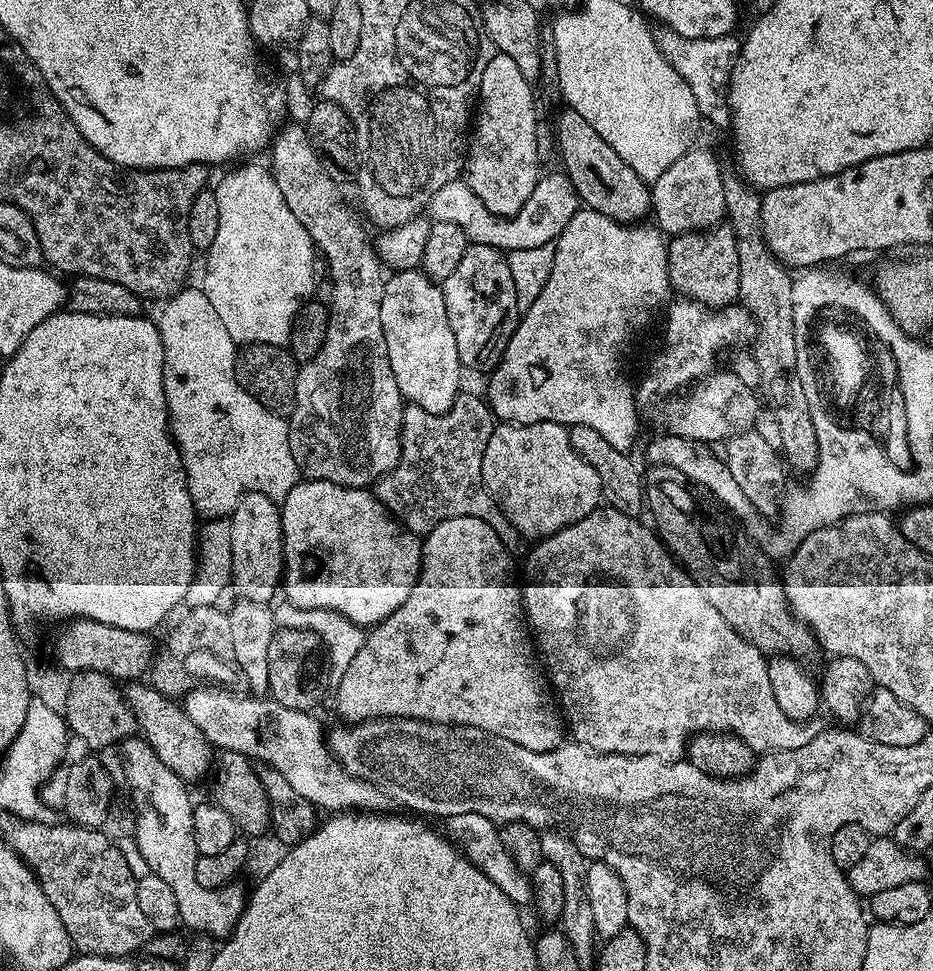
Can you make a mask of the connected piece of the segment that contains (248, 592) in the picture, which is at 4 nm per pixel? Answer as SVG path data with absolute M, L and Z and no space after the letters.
M257 492L246 493L232 511L230 517L230 550L232 551L232 584L240 588L245 597L261 602L271 601L271 596L278 592L282 584L282 577L286 571L284 567L284 539L282 538L282 518L280 504L266 498L266 494Z

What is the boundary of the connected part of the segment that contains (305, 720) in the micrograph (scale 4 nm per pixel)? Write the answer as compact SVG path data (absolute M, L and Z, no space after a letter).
M192 686L182 700L184 713L202 730L213 749L237 752L253 762L261 760L261 765L278 770L317 809L329 808L327 811L332 814L383 809L380 807L386 803L384 793L375 784L359 780L344 769L328 746L326 728L324 732L312 712L290 710L290 706L282 706L271 698L239 696L232 691L236 690L224 686Z

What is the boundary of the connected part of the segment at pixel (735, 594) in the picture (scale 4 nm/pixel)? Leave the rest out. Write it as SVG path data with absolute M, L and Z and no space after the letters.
M736 580L736 588L732 592L712 592L712 600L716 600L714 610L730 622L730 626L750 646L754 646L765 657L791 656L801 662L807 656L818 652L816 635L802 621L797 620L788 606L783 583L772 584L772 580Z

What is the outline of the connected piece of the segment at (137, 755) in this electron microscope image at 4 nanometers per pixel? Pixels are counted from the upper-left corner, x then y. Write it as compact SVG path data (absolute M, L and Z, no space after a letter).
M139 735L129 736L127 740L119 745L118 751L124 759L124 780L132 791L132 800L136 803L136 848L144 859L144 864L149 873L165 880L170 885L170 891L174 893L174 899L178 901L181 925L186 929L193 928L196 934L205 937L227 938L236 929L238 918L228 916L224 912L224 904L220 904L220 896L212 896L212 888L198 886L194 878L194 866L196 865L197 851L194 846L194 834L192 833L192 810L194 800L188 797L189 785L170 766L162 763L162 758L154 754L154 750Z

